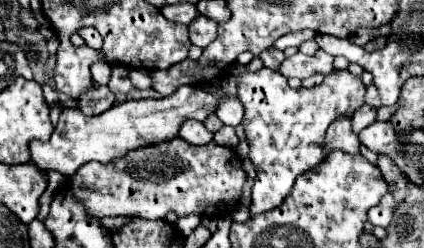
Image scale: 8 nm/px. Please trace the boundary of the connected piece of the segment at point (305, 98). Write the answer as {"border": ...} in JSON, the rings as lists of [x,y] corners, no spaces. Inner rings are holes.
{"border":[[[260,69],[238,79],[238,99],[244,105],[242,127],[250,143],[250,159],[258,171],[252,187],[250,217],[278,207],[290,193],[296,177],[314,169],[324,157],[322,137],[338,115],[354,113],[366,95],[366,85],[348,69],[334,69],[318,87],[290,89],[286,77],[274,69]]]}

